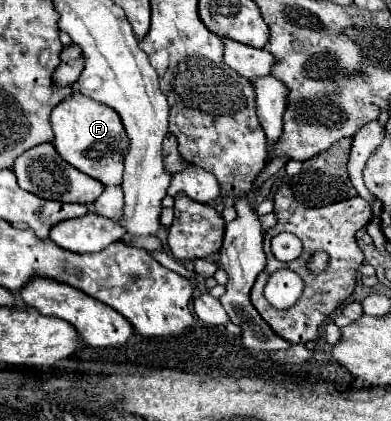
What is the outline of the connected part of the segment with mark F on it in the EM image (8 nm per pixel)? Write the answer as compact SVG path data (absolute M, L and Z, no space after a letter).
M76 92L72 98L64 100L52 110L50 124L54 130L54 148L70 166L102 182L104 186L122 182L122 162L128 148L128 138L120 122L120 116L112 108L88 100L84 94Z

